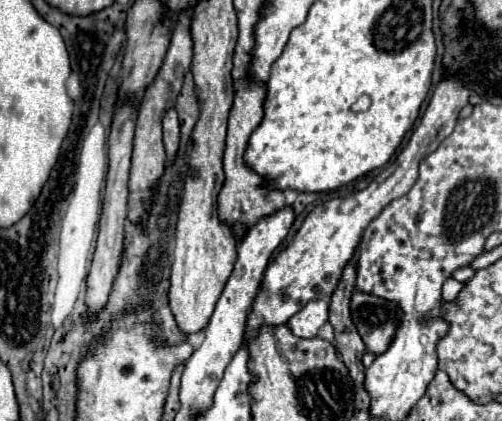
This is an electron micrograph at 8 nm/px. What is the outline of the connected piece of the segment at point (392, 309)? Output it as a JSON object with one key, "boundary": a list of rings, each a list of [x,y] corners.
{"boundary":[[[353,291],[351,319],[361,333],[365,349],[379,355],[393,341],[393,333],[401,321],[401,309],[381,297]]]}

